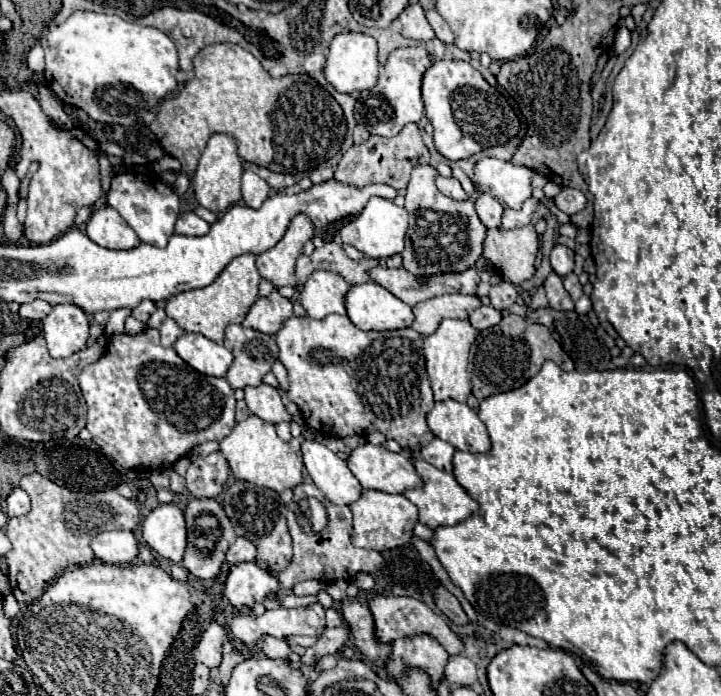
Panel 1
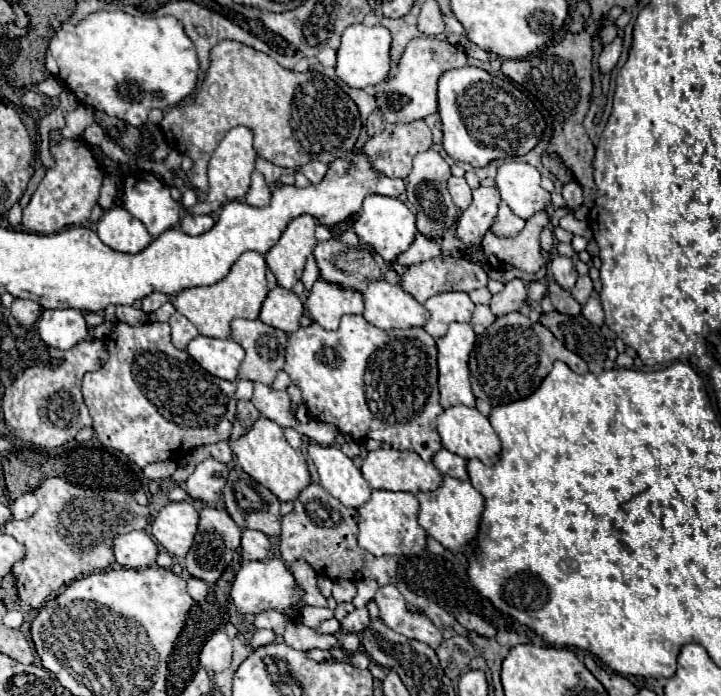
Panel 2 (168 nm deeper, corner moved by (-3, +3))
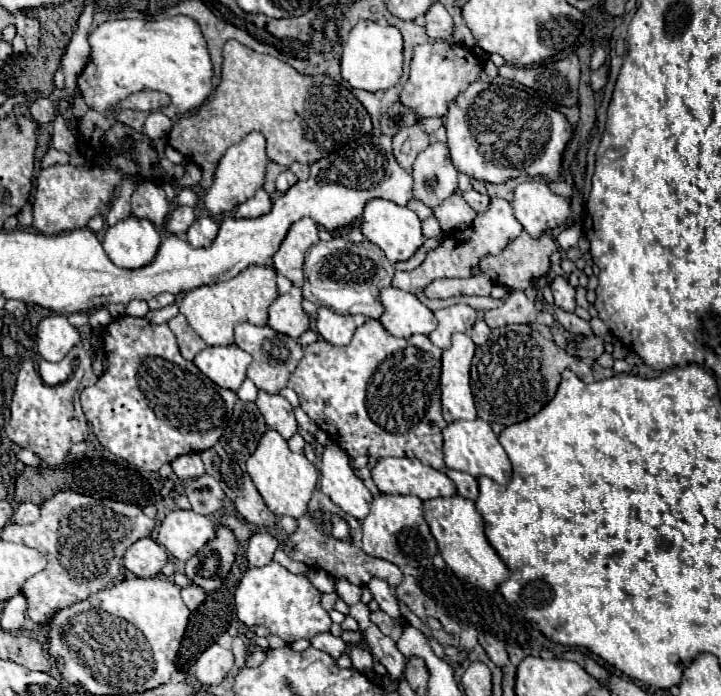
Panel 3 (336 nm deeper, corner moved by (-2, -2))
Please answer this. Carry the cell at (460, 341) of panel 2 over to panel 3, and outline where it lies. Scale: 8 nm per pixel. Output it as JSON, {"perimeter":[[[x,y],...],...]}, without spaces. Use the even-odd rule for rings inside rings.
{"perimeter":[[[455,332],[451,348],[443,350],[441,356],[441,402],[445,422],[455,420],[473,420],[477,416],[469,368],[475,354],[475,344],[467,334]]]}

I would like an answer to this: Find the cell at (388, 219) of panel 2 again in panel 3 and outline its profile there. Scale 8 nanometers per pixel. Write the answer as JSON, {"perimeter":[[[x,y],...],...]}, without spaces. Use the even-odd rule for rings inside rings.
{"perimeter":[[[373,198],[367,202],[363,218],[361,218],[361,232],[369,242],[377,244],[385,252],[385,256],[391,264],[409,260],[425,240],[421,234],[421,220],[417,218],[417,214],[405,206],[399,206],[395,202],[383,200],[383,198]]]}

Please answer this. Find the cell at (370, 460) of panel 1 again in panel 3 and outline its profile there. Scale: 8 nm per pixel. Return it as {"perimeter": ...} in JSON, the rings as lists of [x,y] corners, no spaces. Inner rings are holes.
{"perimeter":[[[381,458],[371,470],[371,478],[385,494],[413,494],[421,500],[455,494],[455,484],[445,472],[423,466],[417,458]]]}

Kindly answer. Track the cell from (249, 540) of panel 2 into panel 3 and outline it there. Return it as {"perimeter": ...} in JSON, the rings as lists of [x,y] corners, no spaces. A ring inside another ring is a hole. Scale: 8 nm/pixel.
{"perimeter":[[[265,530],[255,532],[249,538],[249,548],[247,548],[247,562],[249,566],[267,566],[273,560],[273,552],[277,550],[279,542]]]}

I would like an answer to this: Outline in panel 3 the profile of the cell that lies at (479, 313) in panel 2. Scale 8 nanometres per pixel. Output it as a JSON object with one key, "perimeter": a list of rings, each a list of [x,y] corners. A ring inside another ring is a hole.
{"perimeter":[[[477,320],[477,322],[475,322],[475,326],[471,328],[469,336],[471,336],[471,340],[473,340],[477,346],[481,346],[481,344],[487,340],[489,332],[491,332],[491,328],[485,324],[485,320]]]}

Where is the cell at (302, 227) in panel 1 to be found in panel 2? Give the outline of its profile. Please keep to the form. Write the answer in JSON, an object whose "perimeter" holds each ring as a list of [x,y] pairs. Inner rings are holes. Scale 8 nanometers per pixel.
{"perimeter":[[[300,215],[288,223],[280,241],[266,253],[270,271],[278,277],[278,285],[292,289],[302,277],[304,265],[316,245],[314,237],[316,219],[312,215]]]}

